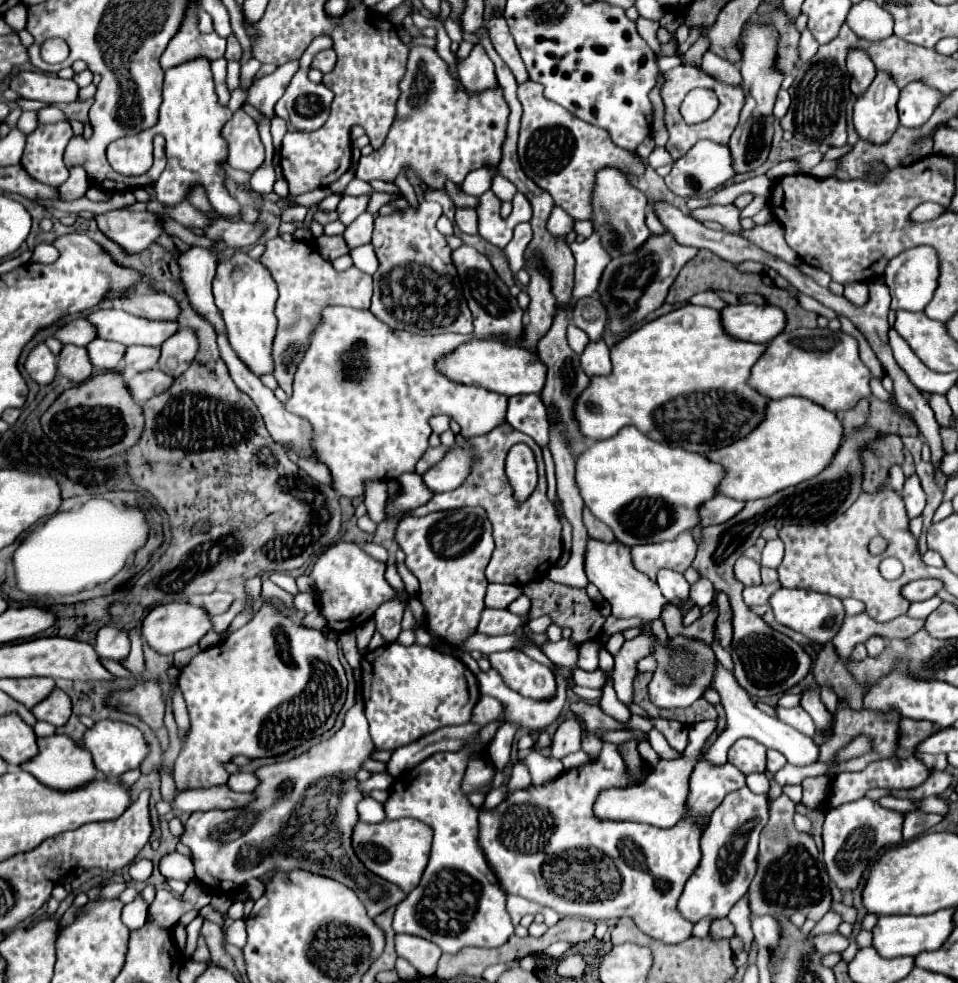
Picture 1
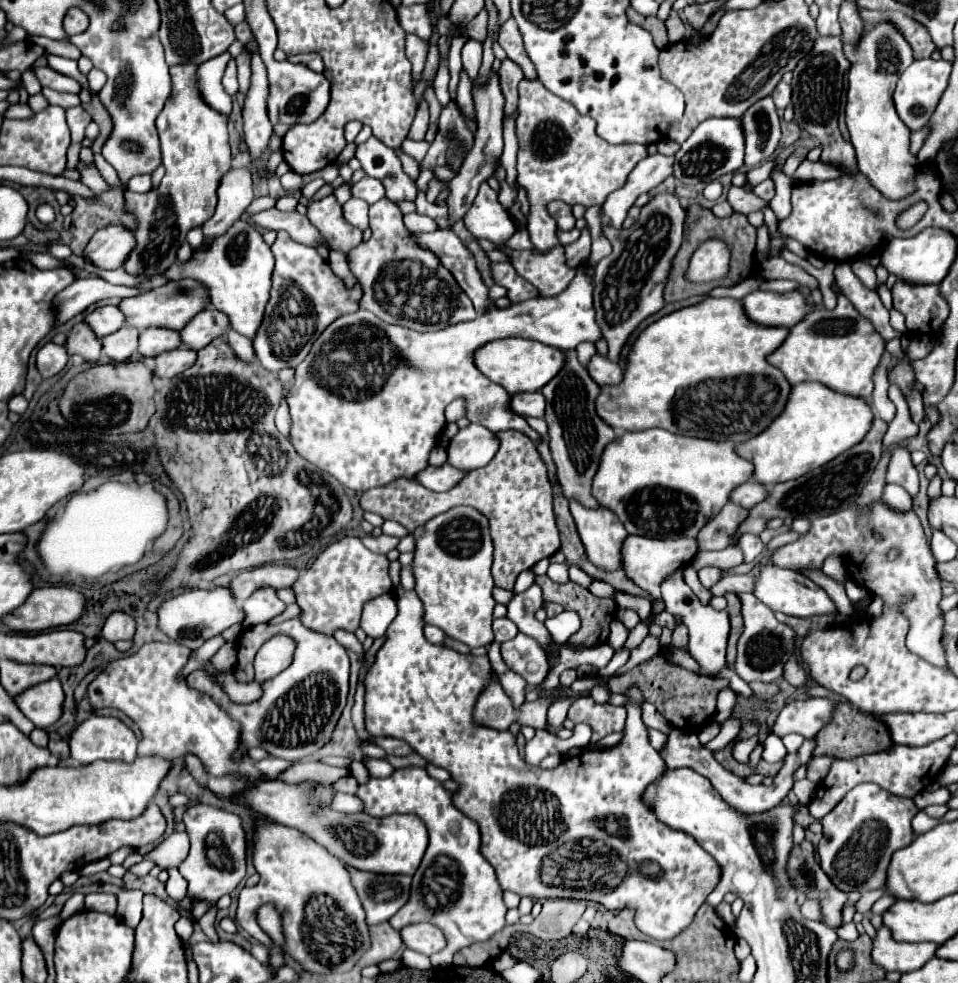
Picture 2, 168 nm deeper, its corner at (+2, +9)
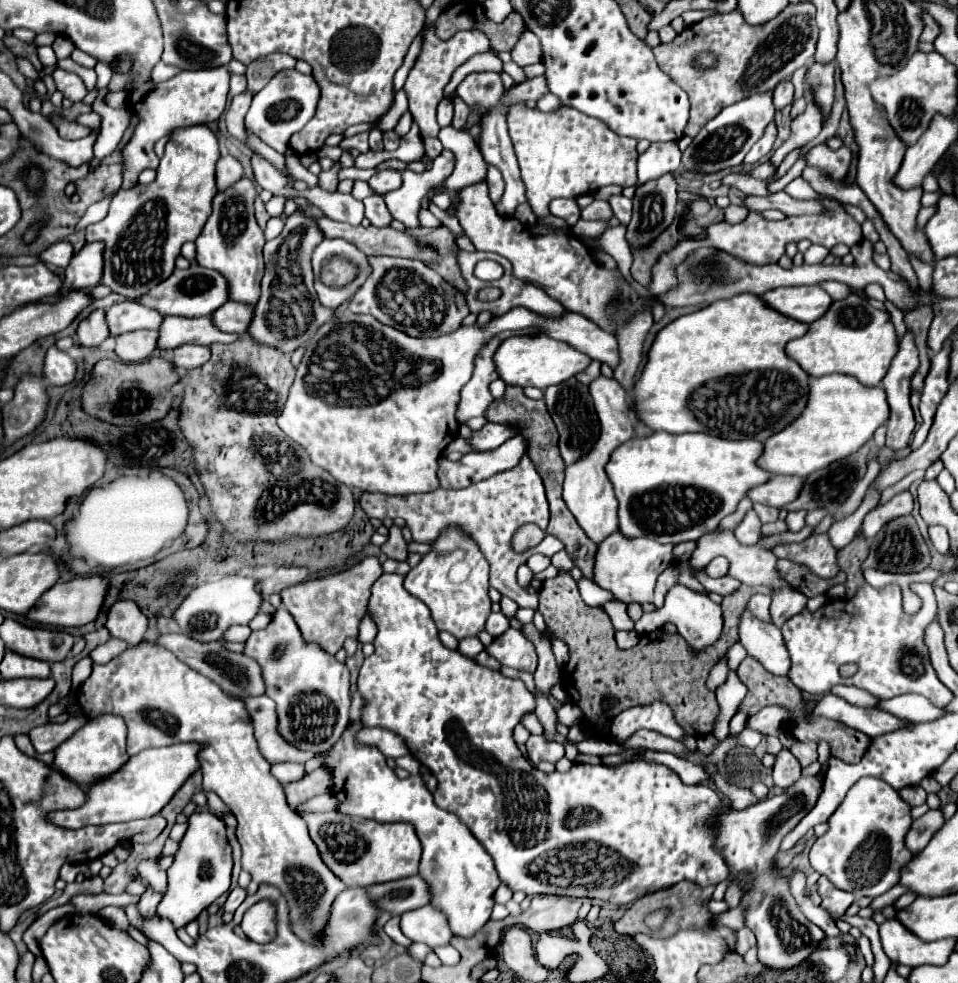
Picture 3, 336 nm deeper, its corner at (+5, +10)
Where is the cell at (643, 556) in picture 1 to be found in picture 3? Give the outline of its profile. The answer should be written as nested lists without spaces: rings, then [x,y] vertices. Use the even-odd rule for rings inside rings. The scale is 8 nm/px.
[[[615,532],[603,540],[595,560],[595,584],[611,590],[621,602],[653,602],[653,590],[659,574],[675,564],[673,544],[659,544],[649,538],[627,538]]]

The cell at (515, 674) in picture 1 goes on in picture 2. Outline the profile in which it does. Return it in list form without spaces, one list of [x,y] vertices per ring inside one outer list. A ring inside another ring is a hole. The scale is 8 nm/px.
[[[524,633],[502,643],[504,663],[518,675],[522,675],[528,685],[540,685],[548,673],[548,661],[540,643]]]

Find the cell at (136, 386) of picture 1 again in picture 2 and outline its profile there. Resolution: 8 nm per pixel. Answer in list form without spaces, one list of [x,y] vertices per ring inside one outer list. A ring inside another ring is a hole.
[[[190,347],[166,351],[154,359],[154,375],[164,377],[164,379],[176,377],[176,375],[184,373],[190,365],[194,365],[196,357],[198,357],[198,353]]]

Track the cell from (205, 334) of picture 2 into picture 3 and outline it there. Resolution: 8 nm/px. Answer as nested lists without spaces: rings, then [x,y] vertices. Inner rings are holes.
[[[227,302],[221,308],[217,308],[213,314],[209,314],[209,318],[221,332],[243,334],[247,330],[247,324],[251,322],[251,310],[253,306]]]

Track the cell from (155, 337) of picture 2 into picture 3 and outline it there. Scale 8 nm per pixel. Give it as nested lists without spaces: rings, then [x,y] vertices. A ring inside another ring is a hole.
[[[167,316],[163,318],[159,326],[159,336],[157,336],[157,348],[159,350],[173,350],[181,344],[203,344],[209,346],[213,342],[235,342],[239,336],[237,334],[225,334],[219,332],[211,320],[205,318],[179,318],[179,316]]]

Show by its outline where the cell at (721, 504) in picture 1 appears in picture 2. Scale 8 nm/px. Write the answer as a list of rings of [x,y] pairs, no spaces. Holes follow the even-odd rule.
[[[748,481],[744,485],[740,485],[738,489],[734,489],[730,501],[746,507],[746,509],[752,509],[754,505],[758,505],[758,501],[766,501],[766,485],[762,483],[756,483],[756,481]]]

